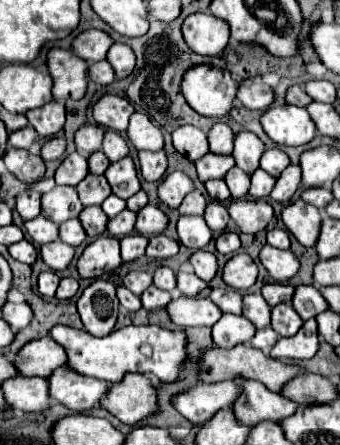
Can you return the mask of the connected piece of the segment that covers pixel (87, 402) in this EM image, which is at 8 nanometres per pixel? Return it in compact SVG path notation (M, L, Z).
M60 368L50 382L50 396L70 408L72 412L88 412L100 404L110 390L110 384L82 376L72 368Z

